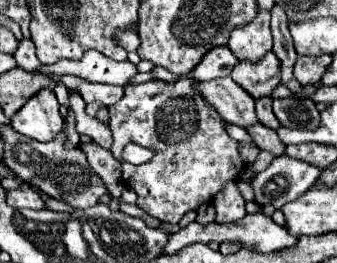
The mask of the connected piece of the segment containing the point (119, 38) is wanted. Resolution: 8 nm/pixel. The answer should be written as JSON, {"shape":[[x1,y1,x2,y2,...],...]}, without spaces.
{"shape":[[127,30,127,32,115,32,115,42,121,48,125,48,127,52,135,52,137,46,139,46,139,36,135,32,131,32,131,30]]}

